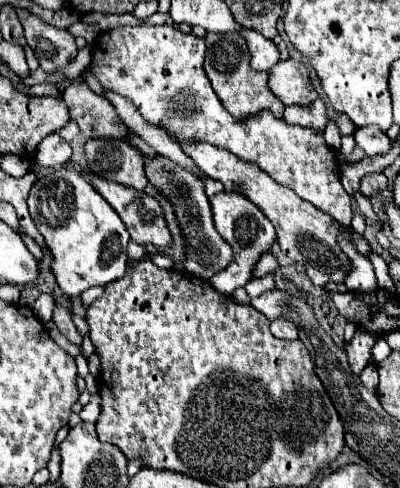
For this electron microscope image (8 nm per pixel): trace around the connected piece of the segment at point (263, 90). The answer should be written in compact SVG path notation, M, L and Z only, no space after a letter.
M208 32L206 46L208 46L208 50L206 50L206 60L204 60L204 72L210 78L210 84L216 92L216 96L220 98L224 108L234 118L246 120L250 116L256 116L262 110L270 110L270 112L274 112L276 118L282 118L284 106L282 106L282 102L278 102L278 98L274 98L270 88L266 86L268 74L256 72L250 68L250 64L248 64L250 54L248 54L246 42L242 42L242 38L230 38L230 34L222 36L222 34Z

